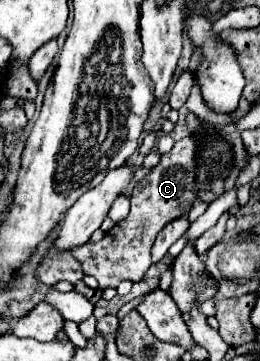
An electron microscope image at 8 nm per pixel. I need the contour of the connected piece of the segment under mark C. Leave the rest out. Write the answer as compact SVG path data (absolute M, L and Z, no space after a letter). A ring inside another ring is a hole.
M183 138L175 142L175 146L161 156L161 162L143 176L131 194L131 212L125 220L117 222L101 242L93 244L87 242L85 246L77 246L75 250L69 250L71 256L79 260L83 266L83 272L87 276L93 276L99 282L99 288L117 288L123 280L139 282L147 268L151 266L151 246L157 238L157 232L169 224L169 220L177 220L177 216L187 216L195 192L193 192L193 176L195 176L195 152L197 152L197 140L195 138Z

